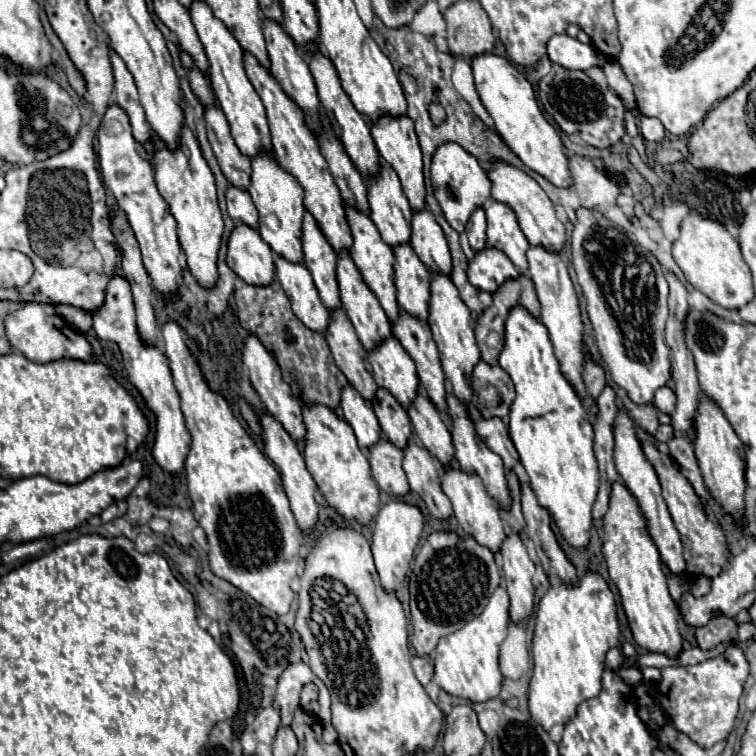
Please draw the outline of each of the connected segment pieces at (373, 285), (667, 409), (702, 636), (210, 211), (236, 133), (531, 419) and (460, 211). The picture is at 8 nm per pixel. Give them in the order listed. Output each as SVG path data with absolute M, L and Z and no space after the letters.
M346 207L346 217L348 217L348 225L352 229L352 235L354 235L354 245L352 245L352 253L350 253L352 261L354 261L356 269L360 271L364 283L376 295L376 299L380 301L382 309L386 311L386 315L388 315L388 319L392 323L392 319L396 319L396 311L400 311L398 301L396 301L396 287L394 287L394 253L382 241L380 233L378 233L376 225L370 221L370 217L362 215L354 207Z
M660 387L654 395L654 405L662 411L662 413L668 413L672 415L672 411L676 409L676 395L670 387Z
M718 615L714 617L708 625L704 627L698 627L696 629L696 641L698 641L698 647L700 649L712 649L716 647L718 643L722 641L736 641L738 633L736 633L736 623L732 617L724 617L724 615Z
M188 127L182 129L180 147L176 151L170 151L156 137L152 137L152 141L156 145L156 155L154 155L156 185L158 185L160 195L168 203L170 213L174 215L174 219L178 223L178 241L180 241L180 247L184 249L188 269L200 287L212 289L218 281L216 261L218 261L218 249L220 249L222 231L224 231L222 213L220 213L218 201L216 201L214 175L202 157L198 141L194 139L194 135Z
M194 1L192 7L190 7L190 15L192 15L192 23L198 31L198 37L204 45L204 49L206 49L206 55L208 55L208 61L210 61L212 89L214 89L214 95L220 103L220 109L224 111L224 115L230 123L234 143L250 159L254 159L260 153L274 155L270 129L268 129L268 123L266 123L266 111L264 111L264 105L262 105L258 93L254 91L252 83L246 77L244 51L242 51L240 43L226 29L226 25L212 15L212 9L204 1Z
M514 307L506 321L506 343L500 353L500 367L512 377L516 387L516 399L510 405L510 437L520 453L520 461L530 477L532 491L538 497L538 503L548 509L562 537L576 549L586 549L590 543L592 527L592 505L600 487L598 463L594 457L594 431L592 421L582 405L574 387L564 379L554 357L554 349L548 337L548 329L534 319L524 307Z
M442 143L434 151L432 167L430 167L430 181L432 181L434 197L438 199L446 221L458 233L466 229L470 215L490 199L492 183L488 179L488 173L480 167L478 159L470 155L468 151L464 151L458 143Z

